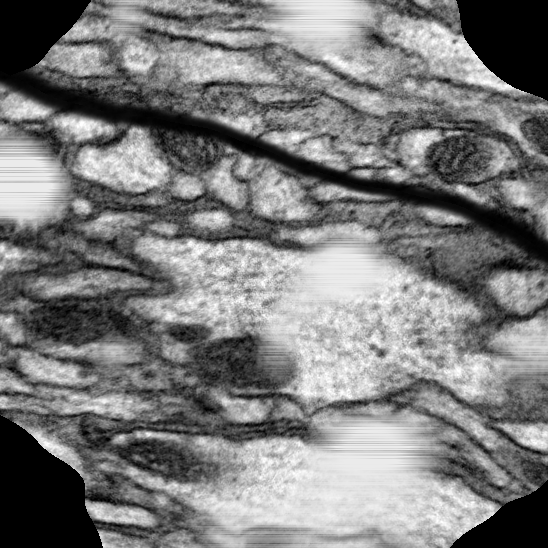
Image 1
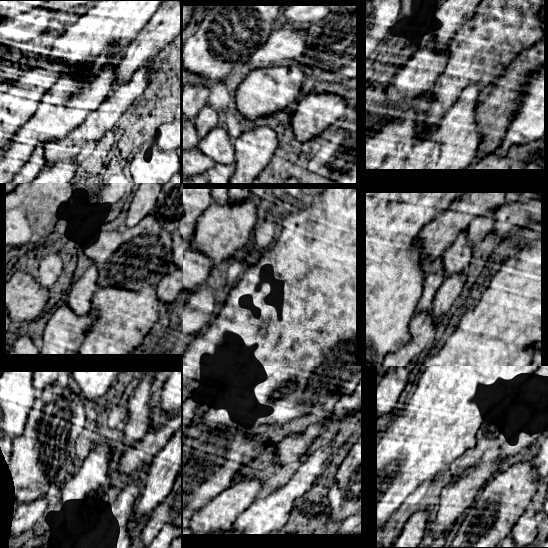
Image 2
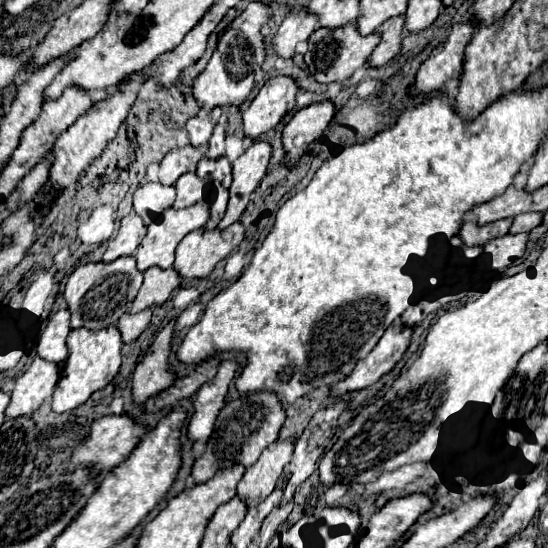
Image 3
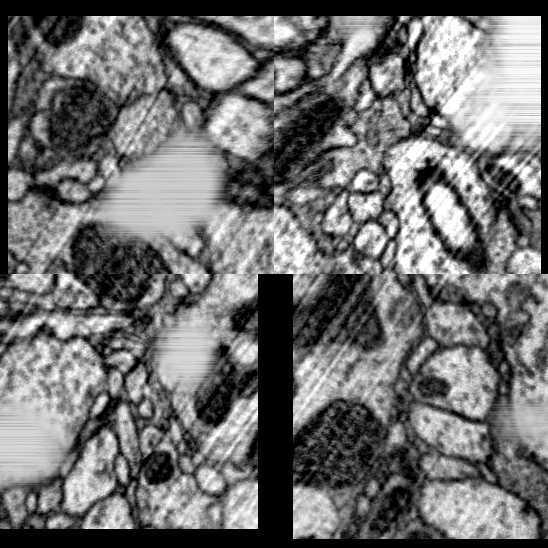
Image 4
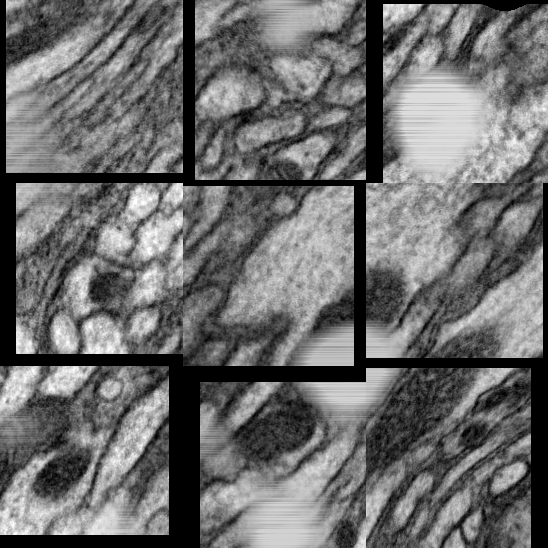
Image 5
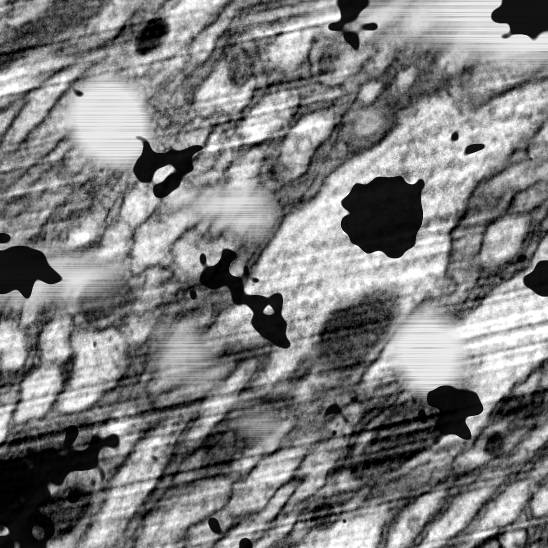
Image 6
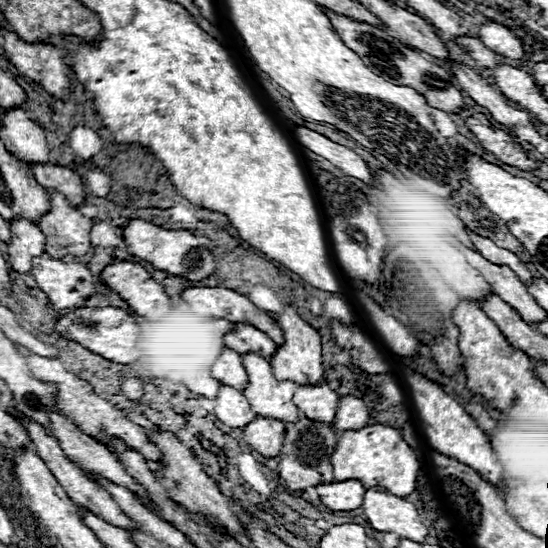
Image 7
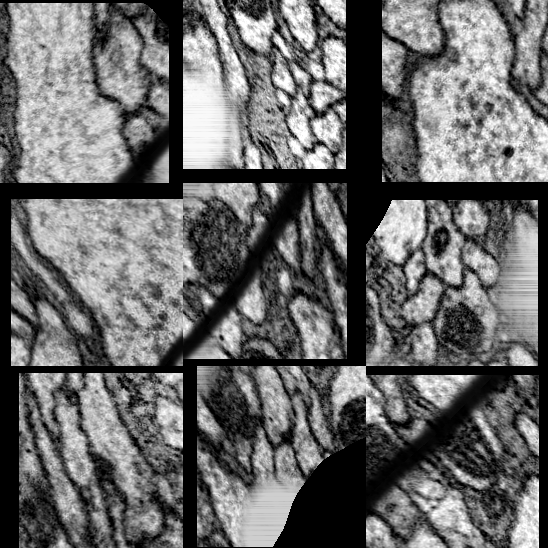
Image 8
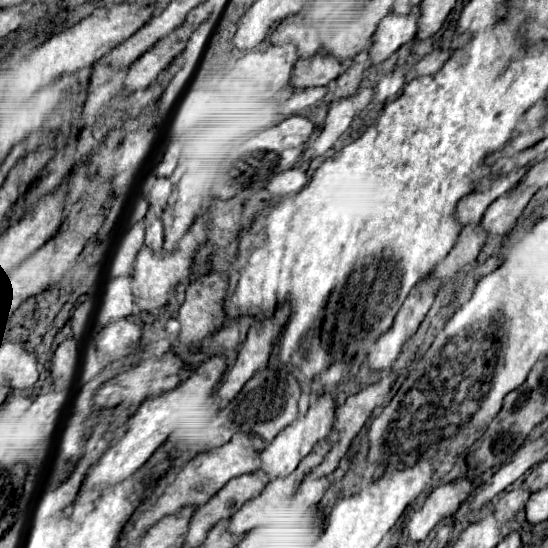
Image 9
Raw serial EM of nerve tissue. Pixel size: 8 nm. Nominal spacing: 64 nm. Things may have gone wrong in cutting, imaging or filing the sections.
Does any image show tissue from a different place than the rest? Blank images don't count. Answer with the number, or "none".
4

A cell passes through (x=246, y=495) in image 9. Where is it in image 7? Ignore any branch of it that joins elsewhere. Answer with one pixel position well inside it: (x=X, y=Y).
(x=510, y=320)

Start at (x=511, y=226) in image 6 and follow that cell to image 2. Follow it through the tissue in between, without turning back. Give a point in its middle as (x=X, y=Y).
(x=442, y=304)

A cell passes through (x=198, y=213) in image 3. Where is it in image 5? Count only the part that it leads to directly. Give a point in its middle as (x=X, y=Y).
(x=156, y=237)

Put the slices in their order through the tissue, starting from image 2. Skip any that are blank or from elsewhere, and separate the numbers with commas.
2, 1, 8, 3, 6, 7, 5, 9

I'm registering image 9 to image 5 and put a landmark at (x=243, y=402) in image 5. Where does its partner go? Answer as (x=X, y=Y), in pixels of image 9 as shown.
(x=231, y=377)

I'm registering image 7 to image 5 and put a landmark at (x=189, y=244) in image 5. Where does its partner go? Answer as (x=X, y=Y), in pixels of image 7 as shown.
(x=278, y=337)

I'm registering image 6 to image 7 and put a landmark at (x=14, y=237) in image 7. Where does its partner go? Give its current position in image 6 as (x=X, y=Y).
(x=331, y=14)

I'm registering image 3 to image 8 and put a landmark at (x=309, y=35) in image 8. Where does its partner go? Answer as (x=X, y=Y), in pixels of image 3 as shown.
(x=261, y=123)

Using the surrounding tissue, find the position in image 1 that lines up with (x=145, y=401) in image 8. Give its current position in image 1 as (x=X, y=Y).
(x=244, y=114)

